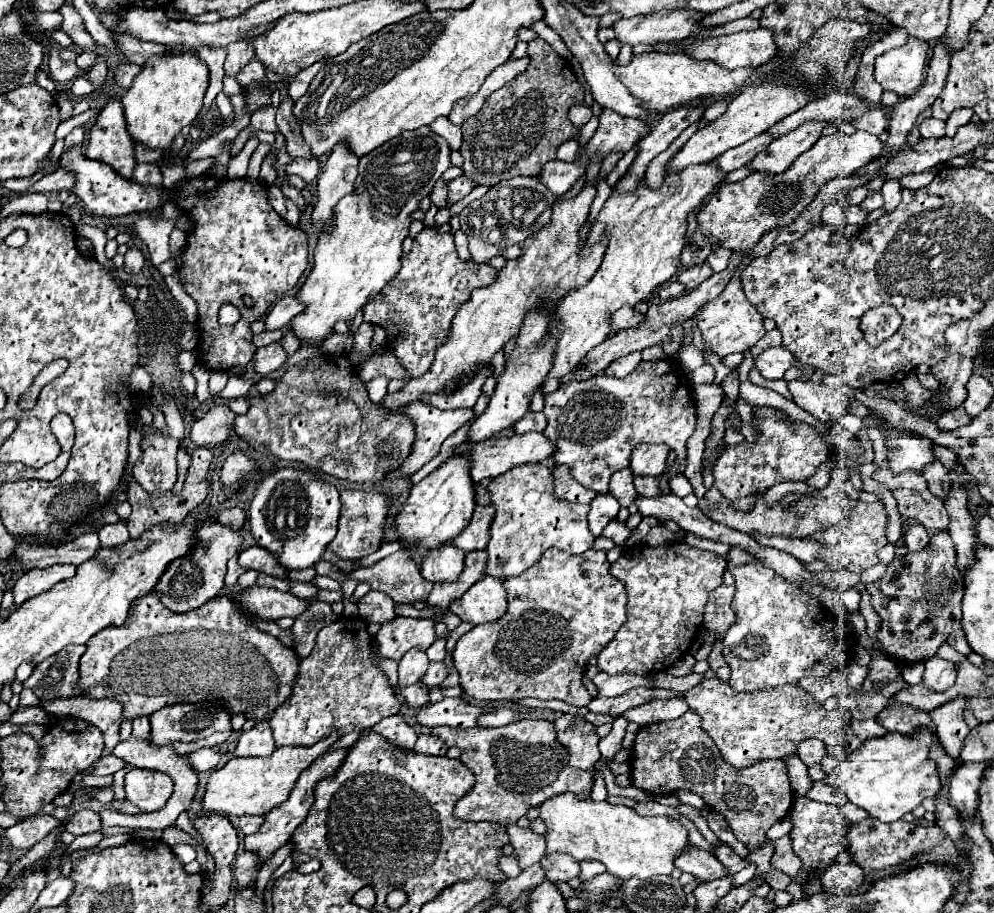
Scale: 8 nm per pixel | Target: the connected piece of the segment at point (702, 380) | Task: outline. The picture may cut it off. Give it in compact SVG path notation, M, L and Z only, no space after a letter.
M704 364L700 366L698 370L694 370L690 374L690 382L692 386L698 386L698 384L712 384L714 382L714 368L710 364Z

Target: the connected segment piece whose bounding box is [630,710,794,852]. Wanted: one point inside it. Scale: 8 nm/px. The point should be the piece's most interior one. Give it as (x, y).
(676, 755)

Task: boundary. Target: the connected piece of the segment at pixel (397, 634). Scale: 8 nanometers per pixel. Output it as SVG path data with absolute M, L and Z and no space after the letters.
M392 618L390 622L384 622L376 634L380 656L400 660L402 654L406 654L410 648L420 646L422 650L428 650L430 644L436 640L434 636L434 622L430 618Z

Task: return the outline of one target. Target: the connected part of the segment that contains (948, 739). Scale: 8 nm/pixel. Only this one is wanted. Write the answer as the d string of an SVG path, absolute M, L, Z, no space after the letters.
M958 698L952 700L944 706L940 706L938 710L932 710L932 722L936 724L936 736L942 744L942 748L946 750L948 756L958 758L960 750L964 748L964 740L970 732L970 728L966 726L964 718L962 718L962 710L964 710L966 700Z

